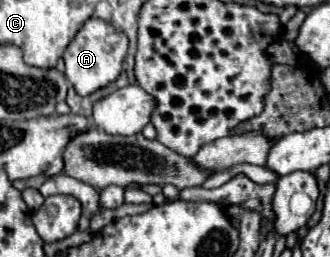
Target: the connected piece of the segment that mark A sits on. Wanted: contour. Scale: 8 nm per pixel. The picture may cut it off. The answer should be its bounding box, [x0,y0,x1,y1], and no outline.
[64,18,128,96]

